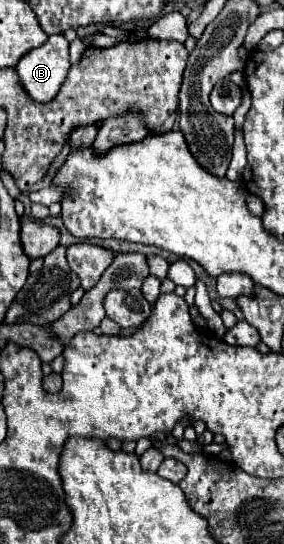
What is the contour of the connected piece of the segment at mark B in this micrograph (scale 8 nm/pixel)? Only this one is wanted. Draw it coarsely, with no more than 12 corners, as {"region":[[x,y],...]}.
{"region":[[50,35],[16,65],[36,103],[56,97],[68,69],[68,41]]}

